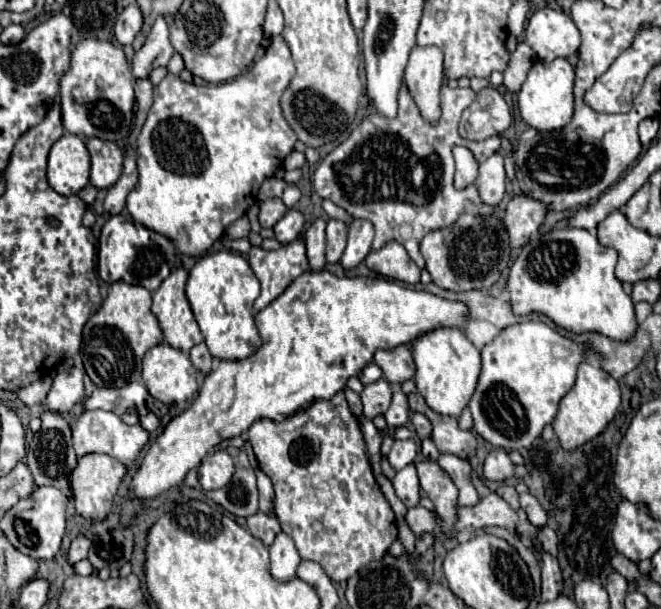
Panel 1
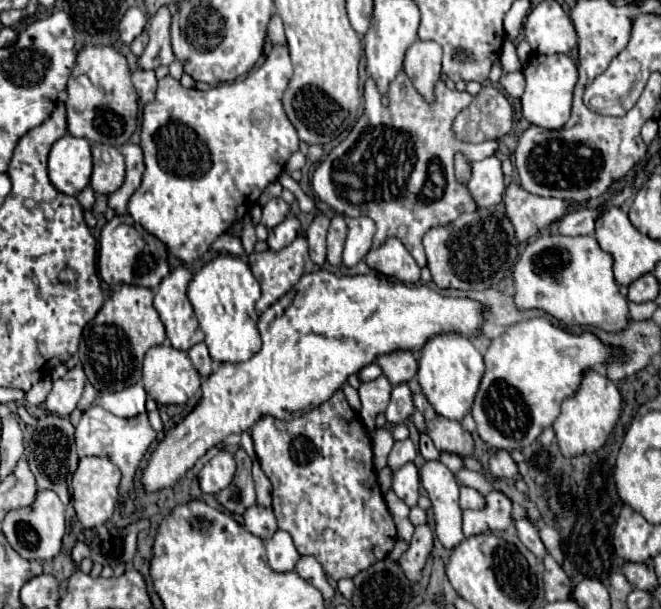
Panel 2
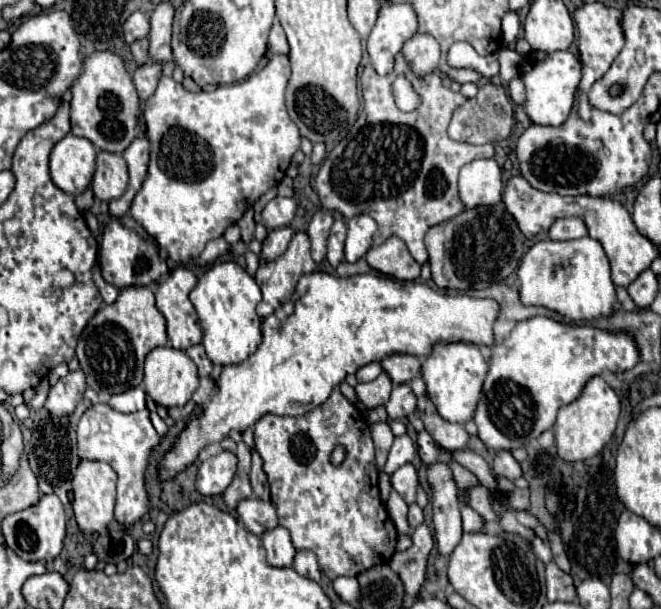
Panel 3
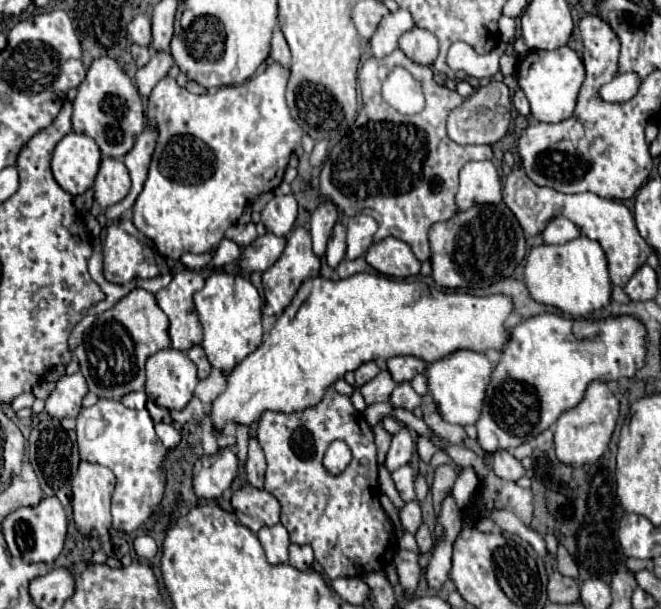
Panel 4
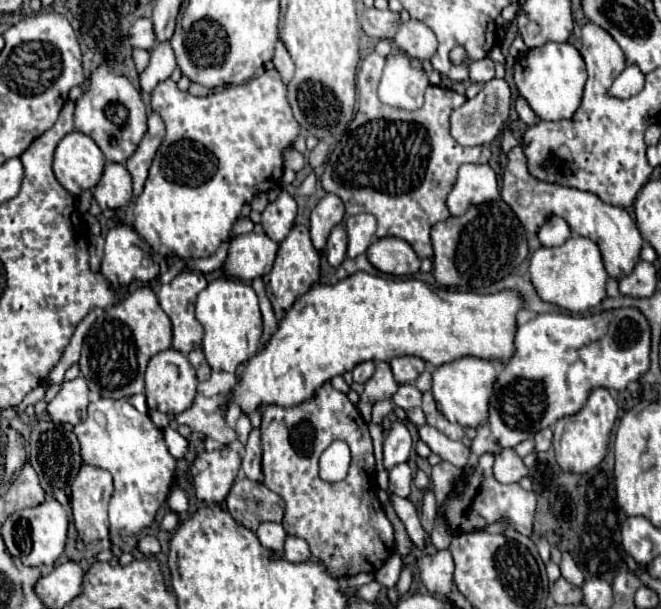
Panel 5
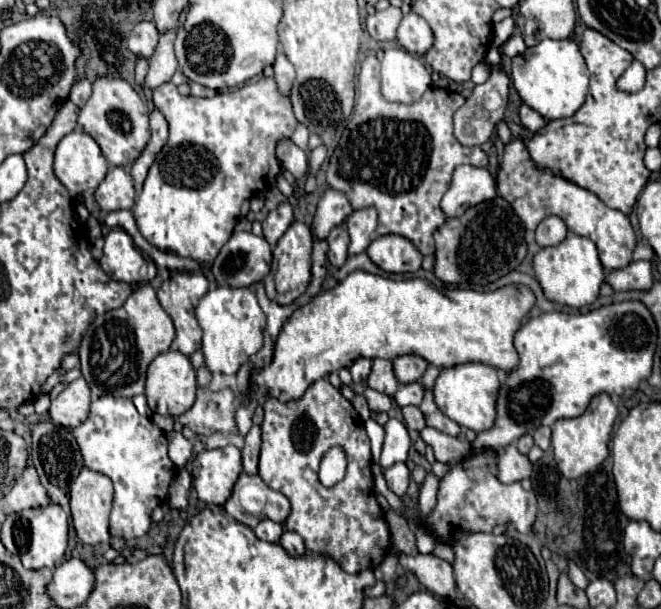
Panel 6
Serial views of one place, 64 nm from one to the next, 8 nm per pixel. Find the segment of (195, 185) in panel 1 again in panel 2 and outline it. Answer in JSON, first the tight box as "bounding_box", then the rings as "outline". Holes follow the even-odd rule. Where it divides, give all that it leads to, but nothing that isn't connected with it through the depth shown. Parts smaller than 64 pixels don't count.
{"bounding_box":[128,44,298,262],"outline":[[[276,44],[260,66],[254,66],[244,78],[218,84],[210,90],[184,88],[172,76],[158,82],[156,98],[144,108],[140,128],[140,146],[144,152],[144,176],[140,188],[128,202],[128,212],[134,222],[160,238],[170,254],[182,262],[192,262],[204,256],[212,242],[224,234],[234,222],[258,202],[262,190],[278,178],[286,160],[298,150],[298,134],[288,122],[282,108],[282,94],[292,78],[292,62],[288,46]]]}

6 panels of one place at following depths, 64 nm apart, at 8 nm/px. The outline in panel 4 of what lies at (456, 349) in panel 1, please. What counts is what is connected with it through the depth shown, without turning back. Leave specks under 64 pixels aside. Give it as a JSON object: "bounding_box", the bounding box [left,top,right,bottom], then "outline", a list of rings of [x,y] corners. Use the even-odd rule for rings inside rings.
{"bounding_box":[426,350,492,424],"outline":[[[454,350],[452,354],[430,362],[426,368],[428,390],[446,422],[452,424],[474,424],[480,416],[480,408],[484,402],[484,392],[492,374],[492,364],[482,352],[474,350]]]}

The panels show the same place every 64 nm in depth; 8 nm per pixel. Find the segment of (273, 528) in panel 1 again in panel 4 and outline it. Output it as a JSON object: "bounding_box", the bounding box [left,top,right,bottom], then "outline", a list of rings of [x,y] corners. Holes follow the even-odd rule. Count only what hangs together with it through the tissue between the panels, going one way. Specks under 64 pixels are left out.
{"bounding_box":[232,484,280,532],"outline":[[[250,484],[232,494],[232,508],[240,524],[258,532],[262,526],[274,526],[280,522],[280,504],[266,490],[256,490]]]}

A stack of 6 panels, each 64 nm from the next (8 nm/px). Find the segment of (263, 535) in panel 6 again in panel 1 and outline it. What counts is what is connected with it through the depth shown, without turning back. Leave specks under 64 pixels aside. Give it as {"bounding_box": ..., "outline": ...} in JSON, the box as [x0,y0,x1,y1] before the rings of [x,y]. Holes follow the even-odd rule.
{"bounding_box":[270,532,300,582],"outline":[[[280,532],[270,546],[270,572],[276,580],[288,582],[296,576],[296,568],[300,564],[300,554],[292,542],[292,538]]]}

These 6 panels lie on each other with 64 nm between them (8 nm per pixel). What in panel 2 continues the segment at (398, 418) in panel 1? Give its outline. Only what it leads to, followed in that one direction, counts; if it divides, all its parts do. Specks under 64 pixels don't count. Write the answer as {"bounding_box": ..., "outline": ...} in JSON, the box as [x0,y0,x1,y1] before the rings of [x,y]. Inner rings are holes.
{"bounding_box":[384,384,414,426],"outline":[[[406,384],[394,386],[392,400],[388,404],[388,410],[384,412],[388,424],[394,424],[394,426],[402,424],[412,412],[414,412],[414,404],[412,404],[412,392],[408,390],[408,386]]]}

